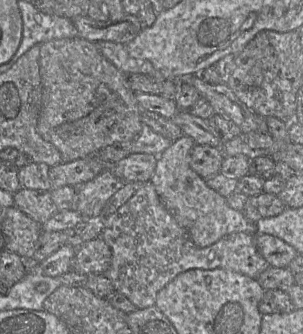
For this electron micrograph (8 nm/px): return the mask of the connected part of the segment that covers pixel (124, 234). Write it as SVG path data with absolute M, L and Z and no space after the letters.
M150 180L139 184L129 200L107 217L100 236L112 250L112 262L104 274L111 280L115 290L126 296L138 309L155 305L158 292L178 274L191 269L226 269L256 279L269 267L257 250L254 234L232 233L208 247L197 247L188 232L167 211Z

